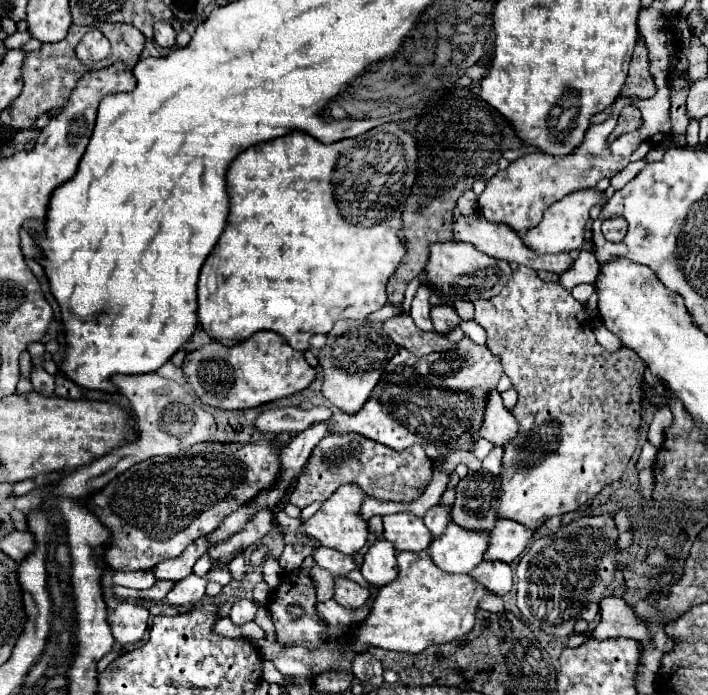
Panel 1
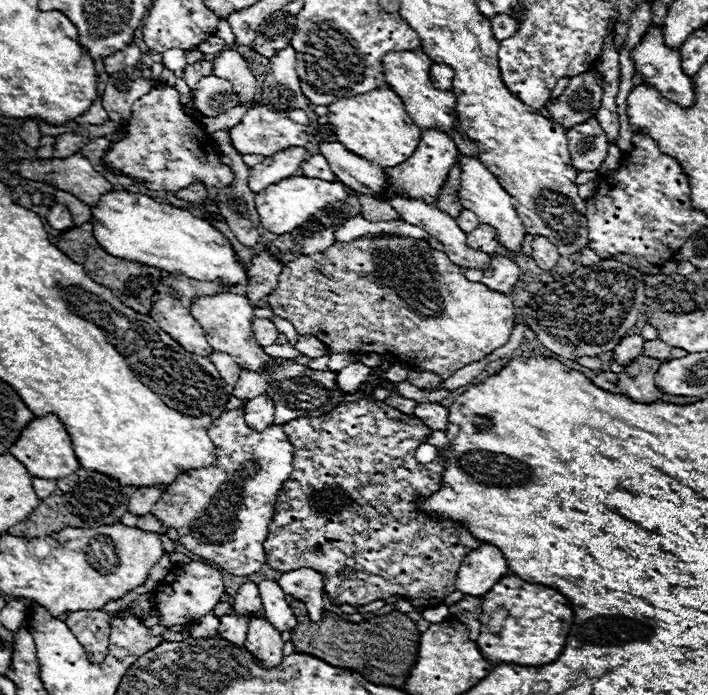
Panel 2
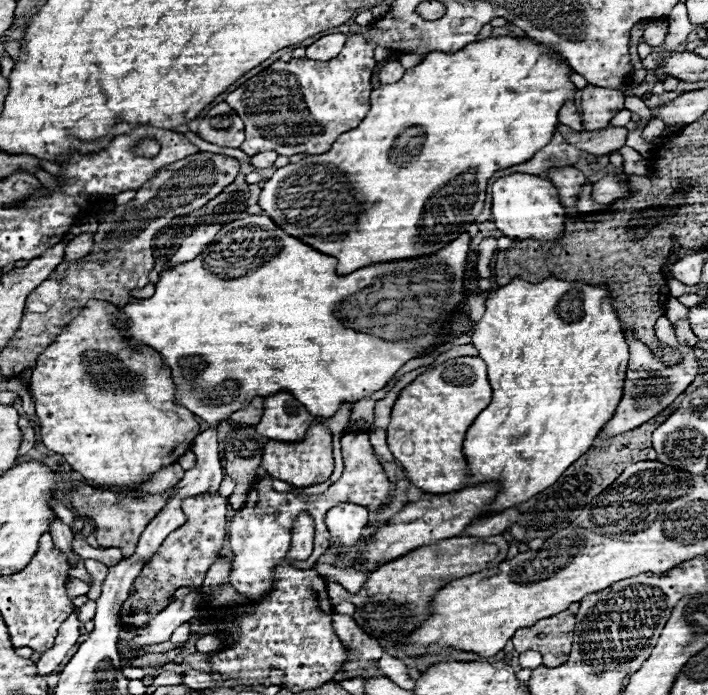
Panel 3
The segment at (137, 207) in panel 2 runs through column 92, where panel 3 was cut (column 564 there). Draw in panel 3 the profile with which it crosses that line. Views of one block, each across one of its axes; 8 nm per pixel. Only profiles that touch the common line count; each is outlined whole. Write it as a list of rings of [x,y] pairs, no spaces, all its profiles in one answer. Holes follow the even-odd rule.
[[[510,174],[492,184],[492,216],[496,228],[512,240],[554,242],[564,234],[566,208],[560,204],[558,190],[550,180],[534,174]]]

